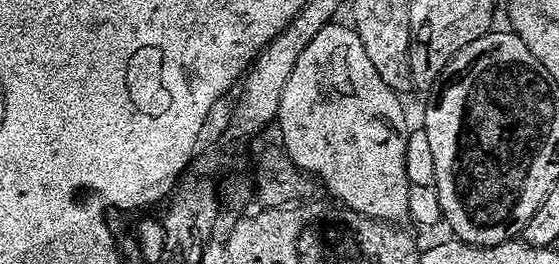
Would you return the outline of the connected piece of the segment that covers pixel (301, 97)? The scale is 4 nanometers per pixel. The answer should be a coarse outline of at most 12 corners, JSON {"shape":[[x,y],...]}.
{"shape":[[356,30],[299,53],[280,146],[340,206],[409,219],[402,96]]}

